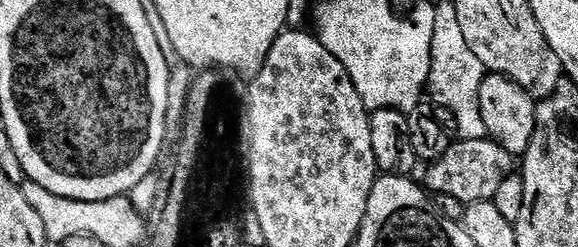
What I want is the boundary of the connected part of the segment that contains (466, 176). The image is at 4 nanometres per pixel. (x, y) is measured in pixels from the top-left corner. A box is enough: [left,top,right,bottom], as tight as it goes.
[426,137,514,204]

